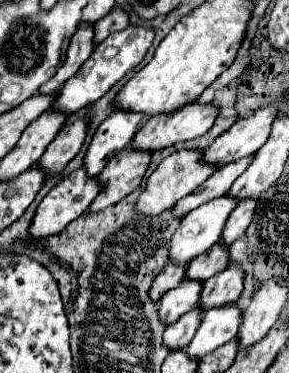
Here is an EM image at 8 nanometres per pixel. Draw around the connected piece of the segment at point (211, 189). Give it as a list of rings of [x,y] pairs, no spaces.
[[[253,155],[223,165],[223,167],[217,169],[207,181],[203,181],[191,195],[183,197],[183,199],[175,205],[175,211],[173,211],[173,213],[175,213],[177,217],[181,217],[181,215],[185,215],[185,213],[189,213],[191,209],[197,209],[197,205],[203,205],[203,203],[211,201],[213,197],[219,197],[219,195],[227,193],[227,191],[231,189],[233,181],[251,165],[251,161],[253,161]]]

